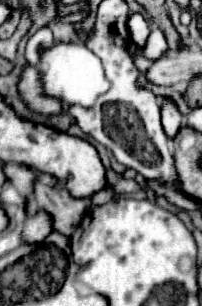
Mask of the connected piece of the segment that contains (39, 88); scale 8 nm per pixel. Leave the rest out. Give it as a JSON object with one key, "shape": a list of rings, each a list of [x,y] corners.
{"shape":[[[26,66],[26,70],[22,72],[18,90],[30,110],[36,110],[40,114],[58,114],[62,110],[62,104],[54,96],[44,94],[42,76],[34,66]]]}

